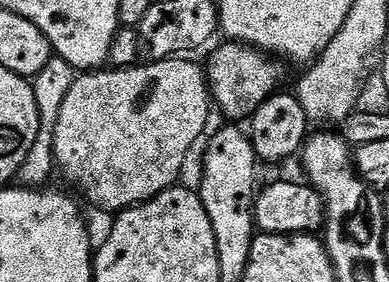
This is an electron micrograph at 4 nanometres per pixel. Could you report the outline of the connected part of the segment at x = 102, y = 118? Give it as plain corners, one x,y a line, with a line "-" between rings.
174,57
171,59
158,59
156,61
145,61
136,67
119,67
116,69
98,69
88,73
81,73
74,78
67,97
63,97
63,109
59,109
59,121
55,121
55,141
53,142
53,162
65,174
69,183
74,183
79,190
85,191
85,195
97,207
105,211
120,213
128,207
138,207
149,199
154,199
159,193
168,191
170,187
178,182
181,170
189,159
189,150
197,143
197,138
205,131
209,123
209,107
211,111
211,92
207,71
204,66
192,63
189,57

